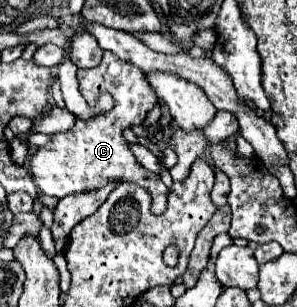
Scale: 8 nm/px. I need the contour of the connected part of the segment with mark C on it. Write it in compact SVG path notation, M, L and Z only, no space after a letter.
M108 111L108 115L98 113L92 121L76 121L76 127L68 133L56 133L52 141L36 149L36 153L30 159L30 171L36 187L44 195L62 199L70 193L104 187L108 181L130 181L148 189L148 193L152 195L152 211L164 211L168 187L160 181L156 173L150 173L148 169L136 163L134 155L128 149L128 141L124 141L122 137L124 127L128 125L116 121L112 111Z

